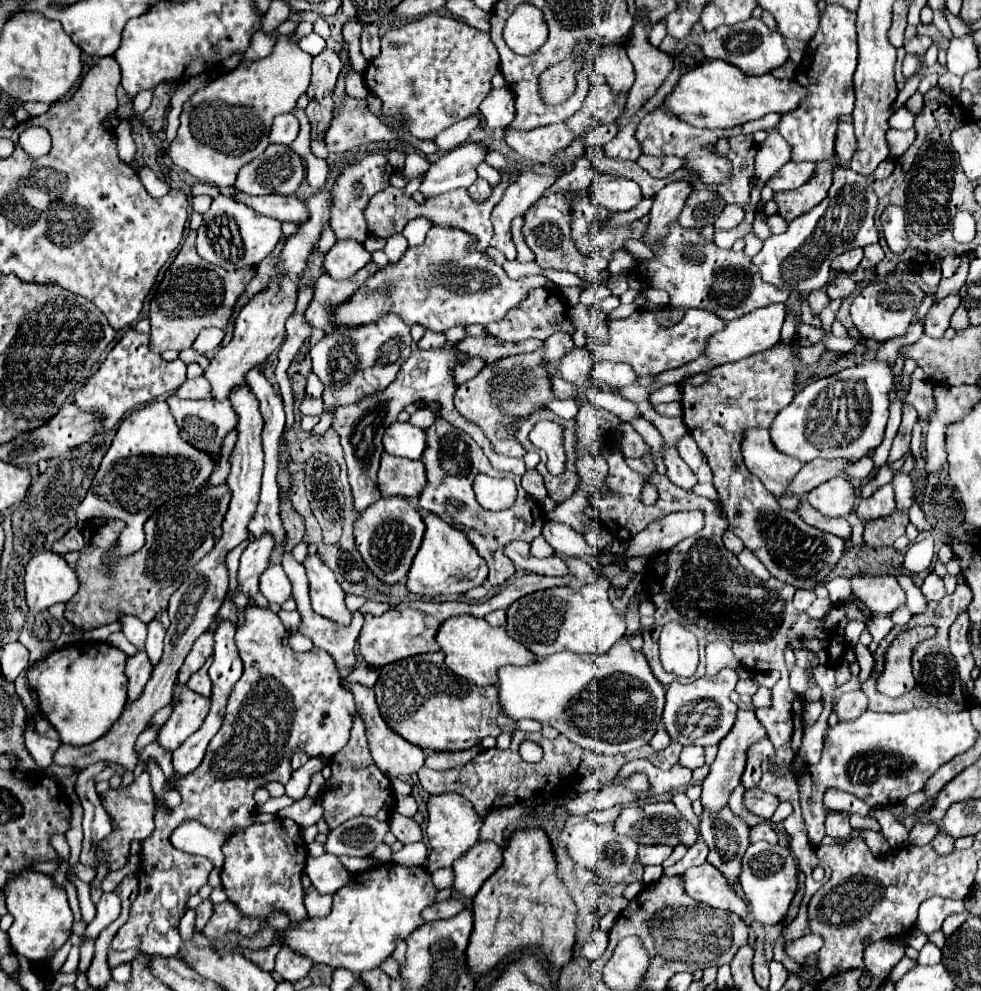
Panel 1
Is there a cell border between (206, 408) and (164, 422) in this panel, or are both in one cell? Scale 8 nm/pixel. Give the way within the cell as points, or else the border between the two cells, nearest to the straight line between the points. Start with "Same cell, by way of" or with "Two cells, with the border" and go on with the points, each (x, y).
Two cells, with the border (164, 398), (178, 424), (180, 435), (194, 447), (207, 451), (216, 457)

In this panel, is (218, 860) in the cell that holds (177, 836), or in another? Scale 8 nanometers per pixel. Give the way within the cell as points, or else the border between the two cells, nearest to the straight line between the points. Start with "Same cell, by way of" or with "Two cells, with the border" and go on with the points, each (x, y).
Same cell, by way of (201, 841)

